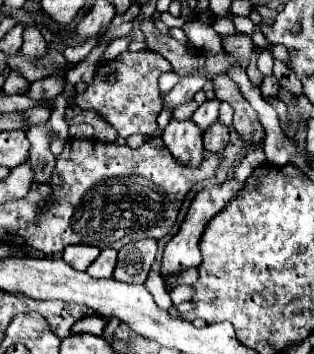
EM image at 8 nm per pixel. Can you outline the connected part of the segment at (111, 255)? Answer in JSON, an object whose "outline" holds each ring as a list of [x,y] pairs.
{"outline":[[[106,248],[100,252],[100,256],[94,260],[94,264],[90,264],[86,268],[86,272],[94,278],[112,278],[114,266],[116,266],[116,250]]]}

